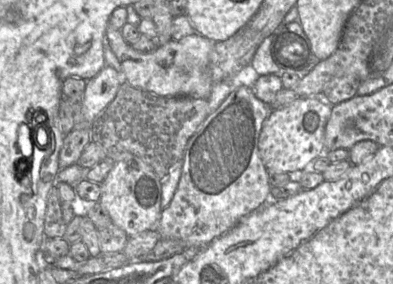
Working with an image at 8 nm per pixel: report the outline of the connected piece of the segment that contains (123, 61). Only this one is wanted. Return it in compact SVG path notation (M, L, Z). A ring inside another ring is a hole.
M111 27L106 28L111 50L121 65L121 77L132 87L163 97L190 97L208 99L213 87L209 74L209 62L213 52L214 42L199 34L183 37L178 41L159 44L149 53L134 50L122 37L121 31Z

